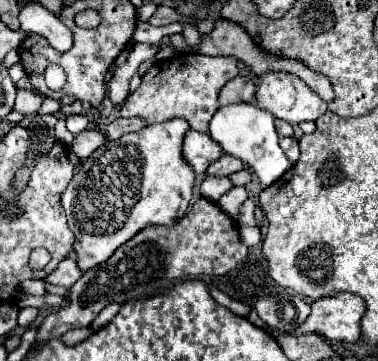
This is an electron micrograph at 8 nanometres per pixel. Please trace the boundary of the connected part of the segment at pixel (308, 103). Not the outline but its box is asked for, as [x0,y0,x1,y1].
[256,73,328,125]

